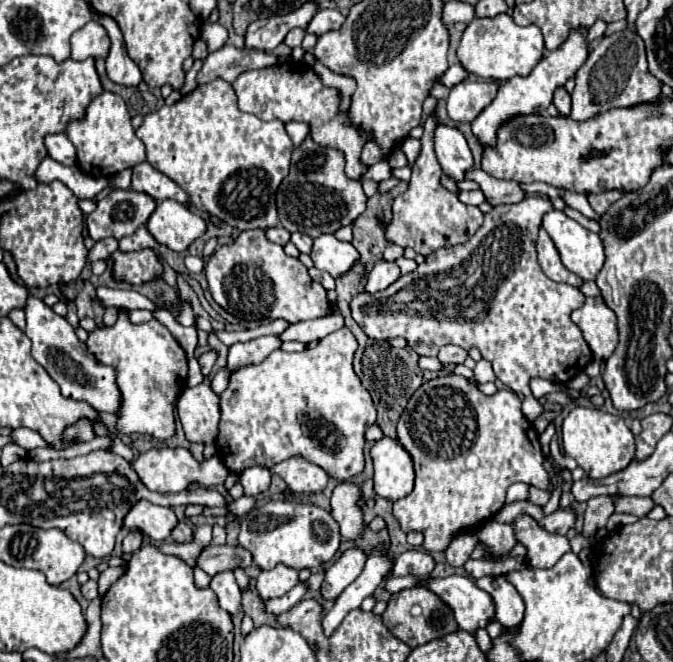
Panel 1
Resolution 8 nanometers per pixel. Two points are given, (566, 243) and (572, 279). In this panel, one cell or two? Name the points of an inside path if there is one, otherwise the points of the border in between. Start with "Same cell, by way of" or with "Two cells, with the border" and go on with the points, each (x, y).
Two cells, with the border (544, 227), (560, 253), (562, 264), (570, 272), (574, 272), (576, 276), (582, 278), (583, 281)

